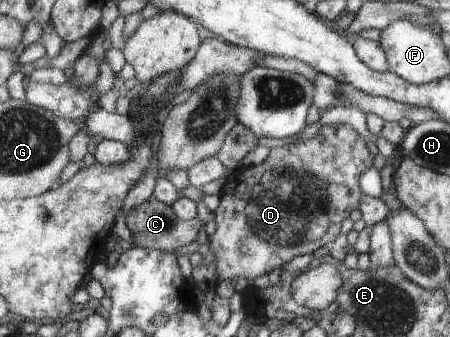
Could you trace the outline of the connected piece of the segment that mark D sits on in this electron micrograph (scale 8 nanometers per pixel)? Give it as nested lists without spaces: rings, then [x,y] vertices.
[[[323,125],[311,140],[272,148],[263,162],[239,169],[237,174],[235,174],[235,178],[231,180],[231,186],[233,186],[231,198],[222,197],[219,206],[215,210],[217,229],[207,240],[216,256],[215,264],[219,280],[229,280],[231,282],[239,278],[253,280],[258,276],[269,274],[271,270],[283,270],[283,267],[288,262],[291,262],[297,256],[301,256],[301,254],[315,252],[315,250],[319,250],[321,246],[325,246],[329,242],[333,244],[341,236],[339,234],[341,232],[341,224],[351,216],[353,210],[360,210],[359,206],[362,205],[364,194],[361,192],[361,186],[359,186],[359,176],[373,166],[373,157],[373,154],[369,152],[369,148],[367,148],[367,144],[365,144],[365,138],[350,125]]]

